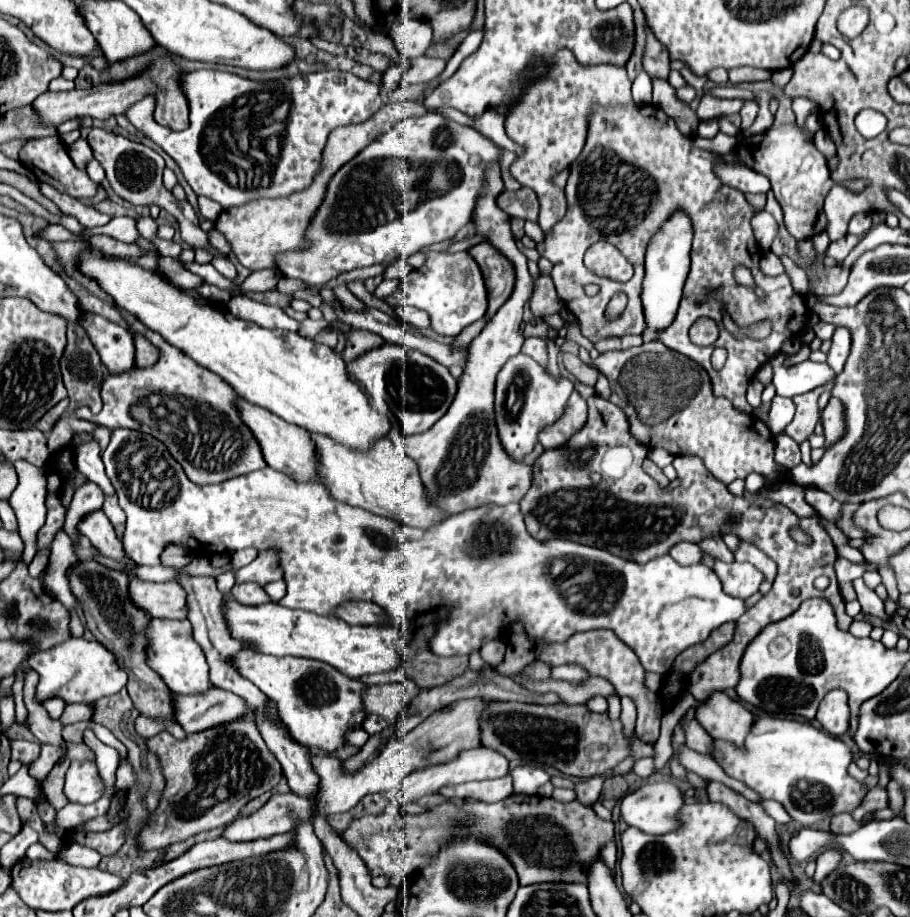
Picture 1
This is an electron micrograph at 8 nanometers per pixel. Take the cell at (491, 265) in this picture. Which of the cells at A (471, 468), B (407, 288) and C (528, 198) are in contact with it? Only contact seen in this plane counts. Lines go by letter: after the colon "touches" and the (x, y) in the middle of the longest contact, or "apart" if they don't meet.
A: touches (514, 271)
B: touches (483, 278)
C: apart

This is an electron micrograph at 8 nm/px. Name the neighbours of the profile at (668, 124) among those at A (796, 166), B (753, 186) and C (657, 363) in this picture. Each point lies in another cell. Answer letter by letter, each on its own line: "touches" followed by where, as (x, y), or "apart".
A: touches (738, 156)
B: touches (723, 179)
C: touches (711, 383)

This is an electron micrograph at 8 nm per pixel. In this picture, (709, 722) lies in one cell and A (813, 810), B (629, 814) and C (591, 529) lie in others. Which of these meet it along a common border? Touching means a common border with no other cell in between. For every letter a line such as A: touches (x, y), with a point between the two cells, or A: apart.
A: touches (745, 739)
B: apart
C: touches (711, 695)

